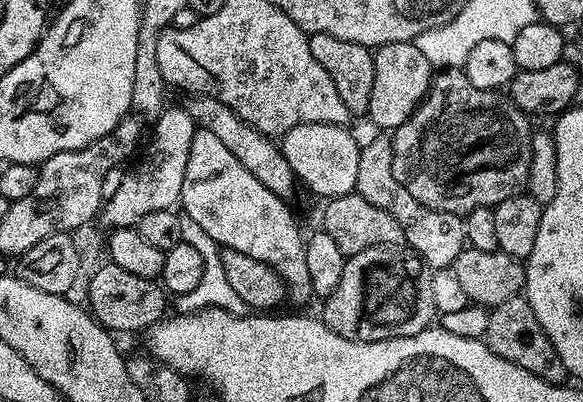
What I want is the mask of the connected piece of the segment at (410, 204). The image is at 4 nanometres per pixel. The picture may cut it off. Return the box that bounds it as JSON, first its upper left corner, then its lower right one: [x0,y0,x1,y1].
[356,134,467,270]

